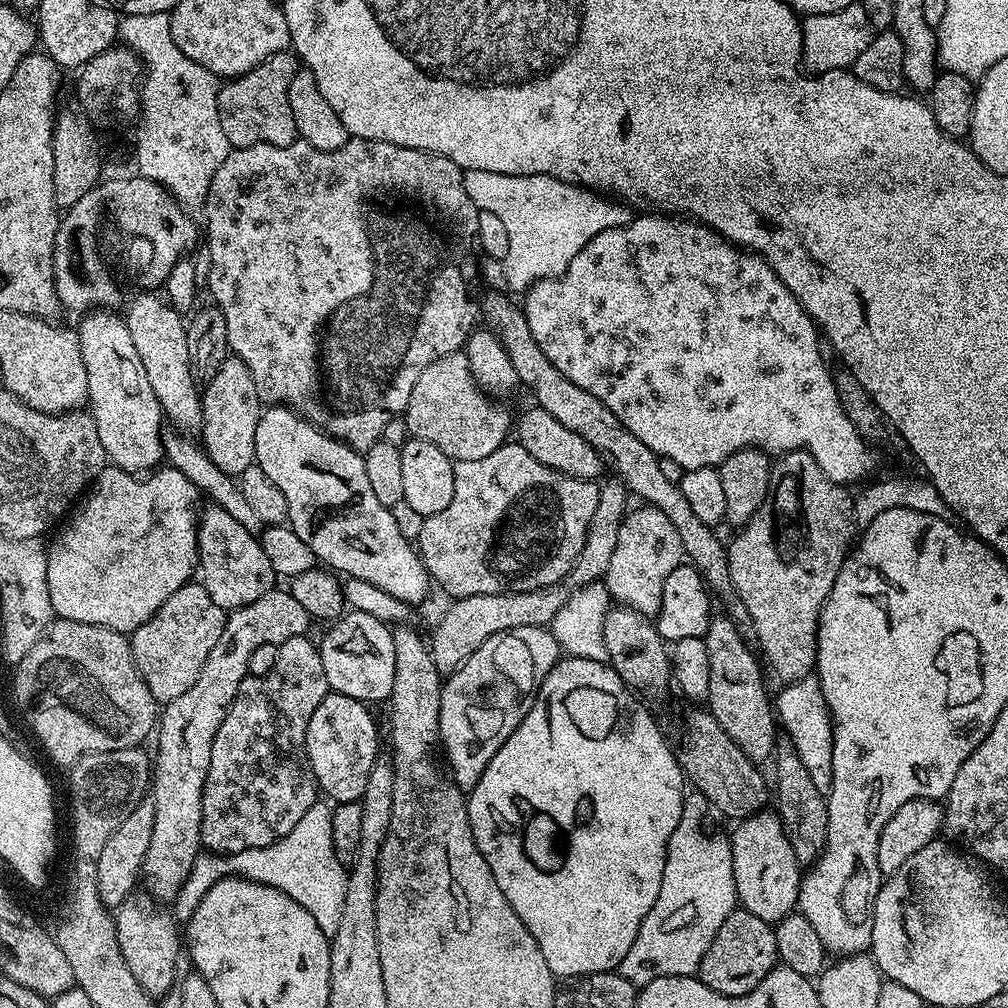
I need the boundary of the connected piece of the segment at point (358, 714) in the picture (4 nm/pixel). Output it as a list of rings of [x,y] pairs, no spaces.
[[[329,691],[326,698],[314,710],[314,718],[310,718],[310,726],[306,730],[306,750],[312,772],[316,776],[316,782],[321,793],[329,796],[332,802],[345,804],[351,800],[359,801],[366,790],[366,780],[370,778],[370,770],[374,766],[378,749],[376,749],[376,720],[368,713],[369,705],[363,700],[346,698],[342,694]]]

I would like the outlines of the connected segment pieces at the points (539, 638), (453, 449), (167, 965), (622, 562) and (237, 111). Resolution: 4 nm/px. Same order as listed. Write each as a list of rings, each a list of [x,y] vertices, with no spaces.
[[[518,626],[486,638],[457,672],[443,681],[440,690],[440,744],[448,751],[451,779],[470,790],[490,766],[490,758],[526,718],[536,691],[562,653],[547,627]]]
[[[461,350],[458,352],[451,352],[442,358],[438,358],[434,362],[430,362],[430,366],[426,366],[426,370],[422,370],[422,374],[418,374],[418,382],[414,382],[414,394],[410,394],[410,402],[408,409],[402,414],[402,421],[408,427],[407,435],[413,440],[421,440],[422,442],[430,442],[430,446],[438,446],[438,450],[442,450],[442,454],[449,456],[452,461],[461,460],[462,462],[475,462],[477,458],[486,458],[486,454],[494,454],[494,450],[498,450],[509,439],[510,436],[510,420],[508,424],[508,412],[504,408],[499,408],[499,403],[493,402],[482,391],[476,379],[472,376],[470,370],[470,362],[468,361],[467,351]]]
[[[136,898],[123,900],[115,909],[114,919],[118,946],[122,950],[122,958],[126,958],[126,966],[130,966],[130,974],[138,978],[138,986],[142,986],[148,996],[161,998],[177,983],[176,963],[180,956],[182,960],[182,936],[176,933],[178,924],[171,911],[163,912],[160,909],[163,907],[148,904],[139,904]]]
[[[636,506],[620,524],[618,543],[610,554],[610,566],[606,573],[608,592],[617,605],[630,608],[637,616],[655,618],[662,606],[662,586],[666,578],[680,564],[685,563],[682,538],[674,530],[674,522],[651,506]]]
[[[285,50],[266,58],[254,70],[229,79],[217,94],[218,120],[232,148],[245,148],[269,144],[285,148],[298,137],[294,126],[294,114],[290,114],[290,78],[294,78],[298,60]]]

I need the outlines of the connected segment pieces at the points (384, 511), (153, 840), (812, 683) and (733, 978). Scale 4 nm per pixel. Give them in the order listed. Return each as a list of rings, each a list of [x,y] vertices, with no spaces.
[[[268,406],[261,411],[260,421],[258,422],[258,430],[254,434],[254,446],[256,447],[255,463],[259,464],[261,470],[266,474],[266,478],[270,478],[270,482],[274,482],[274,486],[278,486],[278,490],[282,490],[282,494],[286,494],[286,506],[288,507],[287,523],[292,524],[292,528],[296,532],[291,532],[288,526],[268,526],[264,529],[262,543],[266,554],[270,558],[270,562],[274,566],[277,577],[291,578],[302,574],[302,570],[310,570],[317,567],[318,561],[321,565],[327,566],[329,569],[335,570],[337,573],[343,574],[345,577],[352,576],[349,580],[343,581],[344,599],[357,612],[365,612],[374,618],[385,622],[404,622],[409,618],[412,608],[408,604],[420,604],[428,596],[428,591],[434,588],[433,581],[428,574],[428,568],[424,565],[424,560],[420,556],[419,551],[410,541],[404,537],[404,532],[400,529],[400,524],[396,521],[396,512],[393,509],[382,506],[382,502],[378,502],[378,498],[374,494],[374,489],[370,486],[370,478],[366,478],[366,466],[364,465],[364,457],[361,453],[356,452],[353,448],[342,440],[335,440],[328,433],[320,431],[314,424],[308,423],[298,412],[292,411],[287,406]]]
[[[273,586],[269,592],[262,594],[262,598],[256,599],[255,602],[250,602],[250,606],[242,606],[241,608],[231,609],[224,617],[224,625],[222,626],[222,635],[218,637],[218,642],[214,642],[214,650],[210,650],[210,658],[206,658],[206,662],[202,666],[202,670],[198,674],[198,682],[194,682],[194,686],[190,686],[190,690],[186,690],[186,694],[181,694],[180,697],[174,698],[170,703],[163,705],[162,711],[158,716],[158,731],[155,733],[154,740],[156,744],[156,756],[154,752],[154,777],[150,782],[150,799],[152,805],[156,808],[154,814],[154,834],[150,834],[150,848],[146,850],[144,858],[144,866],[142,869],[143,883],[148,883],[148,892],[153,896],[151,899],[156,902],[164,902],[160,900],[175,901],[176,895],[180,892],[181,886],[186,882],[186,878],[190,874],[190,870],[194,866],[197,856],[201,855],[202,845],[202,794],[204,793],[204,783],[206,782],[206,774],[210,770],[210,750],[214,746],[214,738],[218,734],[218,730],[222,726],[222,722],[226,718],[228,708],[234,702],[234,698],[240,689],[240,683],[244,681],[248,675],[248,667],[250,666],[250,654],[254,654],[254,650],[258,650],[258,646],[266,646],[267,644],[284,644],[290,638],[295,636],[305,635],[309,630],[310,617],[305,609],[298,602],[298,598],[294,598],[291,591],[280,589],[280,586]]]
[[[815,675],[807,676],[801,680],[791,681],[780,692],[780,697],[775,697],[774,712],[779,723],[786,731],[787,739],[792,741],[794,750],[798,758],[802,758],[802,766],[810,774],[810,778],[822,790],[827,790],[832,786],[832,759],[834,758],[834,746],[832,745],[832,713],[828,710],[828,703],[824,701],[824,696],[820,692],[820,682]]]
[[[740,906],[730,913],[722,926],[718,926],[714,942],[706,946],[706,954],[702,954],[698,969],[698,978],[718,994],[741,996],[754,990],[754,986],[758,986],[758,982],[762,982],[762,978],[766,978],[766,974],[770,974],[777,963],[775,927]]]

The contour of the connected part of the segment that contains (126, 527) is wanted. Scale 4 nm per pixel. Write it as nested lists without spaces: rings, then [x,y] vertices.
[[[105,466],[67,517],[64,532],[55,533],[56,541],[47,549],[46,582],[57,617],[131,634],[157,612],[170,594],[193,579],[198,568],[196,526],[202,493],[186,474],[171,466],[157,467],[145,476],[145,480],[139,480],[139,475]]]

